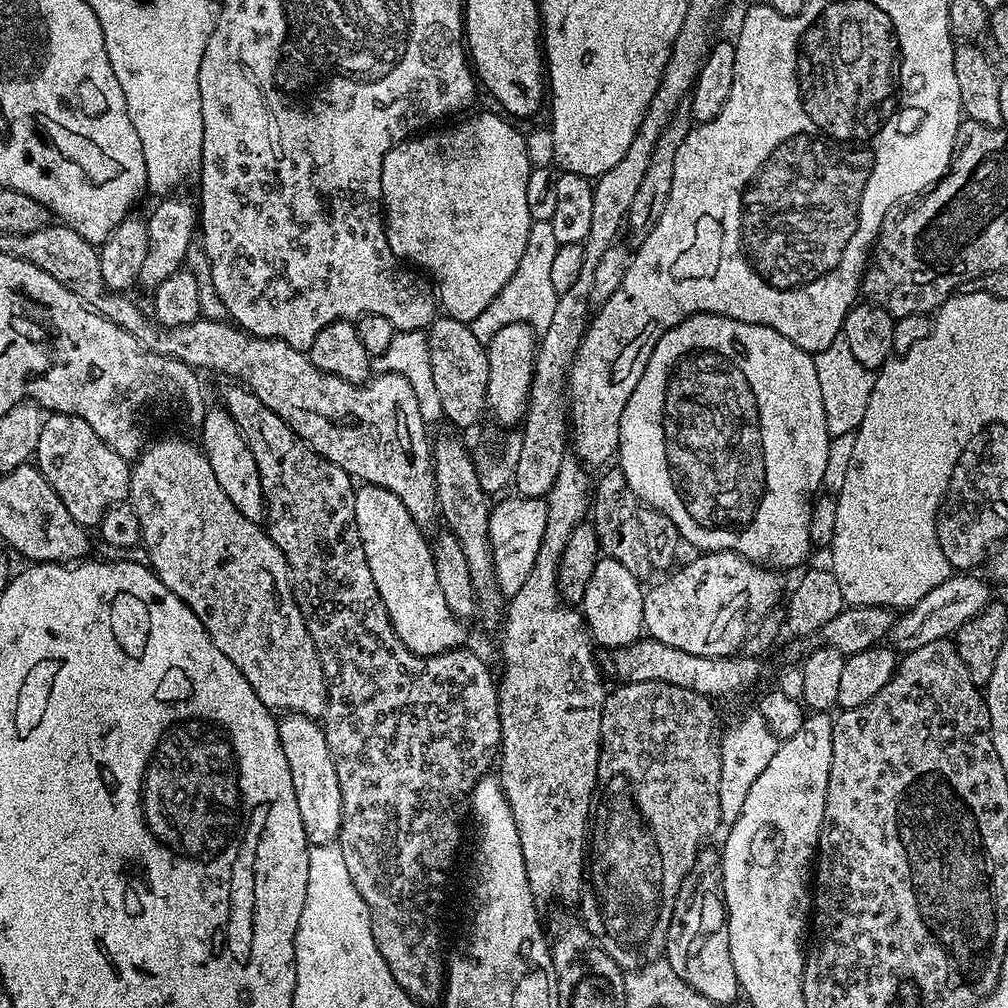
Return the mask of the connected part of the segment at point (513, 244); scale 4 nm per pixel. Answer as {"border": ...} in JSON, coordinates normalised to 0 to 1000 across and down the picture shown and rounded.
{"border":[[[480,111],[477,115],[472,115],[469,119],[454,124],[453,127],[444,127],[441,131],[431,132],[430,135],[417,133],[412,137],[400,139],[399,142],[392,143],[385,150],[379,161],[379,209],[387,248],[391,248],[391,252],[398,260],[404,260],[414,267],[422,266],[426,270],[424,273],[431,279],[436,305],[443,313],[461,319],[474,315],[474,312],[478,312],[478,308],[482,308],[482,304],[486,304],[486,300],[490,300],[490,296],[494,296],[498,284],[502,284],[502,280],[506,280],[510,268],[514,268],[514,260],[518,260],[518,248],[522,248],[522,236],[526,232],[526,224],[529,220],[526,204],[522,204],[522,181],[526,181],[526,173],[530,165],[522,153],[521,132],[515,131],[510,124],[503,123],[503,121],[508,121],[501,118],[499,114],[496,115],[487,115],[486,112]]]}

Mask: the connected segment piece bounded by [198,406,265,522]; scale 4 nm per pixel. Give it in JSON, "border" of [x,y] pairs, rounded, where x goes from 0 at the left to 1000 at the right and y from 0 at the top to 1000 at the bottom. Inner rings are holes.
{"border":[[[207,404],[202,410],[202,419],[197,422],[196,429],[198,429],[197,436],[200,438],[202,449],[208,458],[208,466],[212,466],[212,474],[216,474],[216,482],[220,482],[224,494],[228,494],[228,498],[236,502],[236,510],[255,518],[261,517],[263,515],[262,491],[260,478],[256,474],[256,462],[232,415],[228,415],[228,411],[223,409],[221,404]]]}

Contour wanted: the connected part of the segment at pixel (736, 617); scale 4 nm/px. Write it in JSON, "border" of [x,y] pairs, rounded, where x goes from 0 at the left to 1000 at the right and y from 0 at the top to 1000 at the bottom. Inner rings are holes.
{"border":[[[700,548],[695,550],[692,554],[692,558],[685,558],[678,562],[672,563],[670,566],[660,573],[656,579],[651,579],[646,584],[645,582],[640,586],[639,589],[639,627],[644,632],[653,637],[661,637],[661,641],[669,641],[669,645],[681,645],[681,649],[692,649],[693,651],[725,651],[731,646],[730,643],[741,636],[744,628],[753,620],[755,617],[761,616],[762,606],[769,601],[770,598],[775,598],[776,592],[780,587],[780,579],[778,583],[778,575],[773,566],[768,563],[759,562],[757,559],[749,556],[741,556],[738,552],[733,552],[731,548]]]}

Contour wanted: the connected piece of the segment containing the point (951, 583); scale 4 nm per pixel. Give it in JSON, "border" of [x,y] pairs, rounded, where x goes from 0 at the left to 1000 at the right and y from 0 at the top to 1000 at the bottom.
{"border":[[[945,569],[940,572],[935,581],[927,581],[915,597],[911,597],[906,603],[894,606],[886,614],[885,623],[881,626],[880,638],[884,640],[890,648],[906,647],[915,641],[920,641],[923,637],[931,637],[947,632],[948,626],[962,613],[966,613],[978,602],[979,599],[985,598],[986,591],[980,582],[979,574],[964,571],[968,569]]]}

